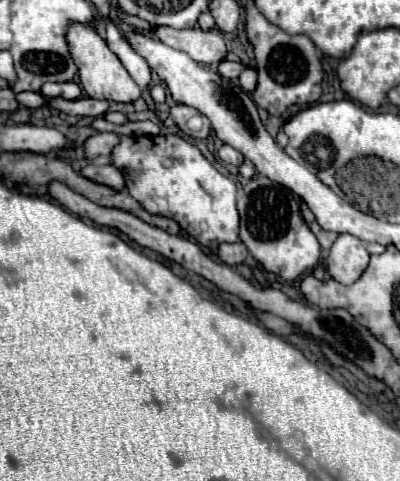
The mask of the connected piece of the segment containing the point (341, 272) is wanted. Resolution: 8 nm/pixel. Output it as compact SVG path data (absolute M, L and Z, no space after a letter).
M339 235L327 255L327 273L343 283L355 283L369 263L369 253L363 243L353 235Z

